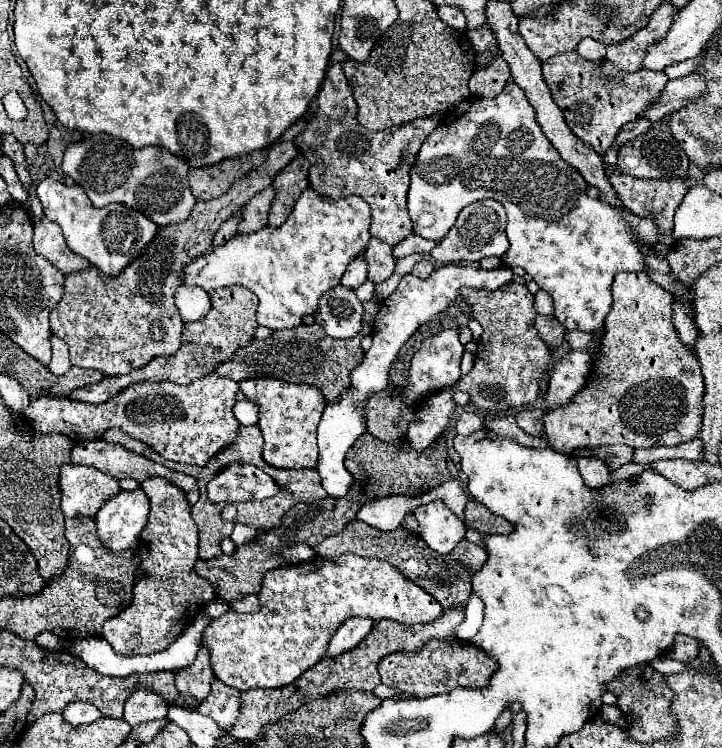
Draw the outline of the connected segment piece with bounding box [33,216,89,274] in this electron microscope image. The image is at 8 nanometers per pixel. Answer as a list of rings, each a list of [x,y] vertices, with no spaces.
[[[45,216],[39,222],[35,222],[33,248],[37,254],[45,256],[53,266],[57,266],[57,270],[61,270],[63,274],[85,270],[89,266],[87,258],[81,258],[79,254],[73,254],[69,250],[61,234],[61,228]]]

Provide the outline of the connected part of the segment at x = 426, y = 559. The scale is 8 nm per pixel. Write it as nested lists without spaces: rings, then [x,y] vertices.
[[[359,520],[349,522],[337,536],[325,538],[313,550],[315,550],[315,554],[321,554],[321,558],[337,558],[341,554],[353,552],[353,554],[365,556],[365,558],[369,556],[369,558],[377,558],[377,560],[387,560],[405,578],[409,578],[411,582],[421,586],[425,592],[429,592],[443,608],[455,608],[455,606],[467,604],[467,598],[471,594],[471,578],[487,562],[487,552],[467,540],[461,540],[451,554],[437,554],[435,550],[431,550],[425,544],[425,540],[421,536],[407,532],[405,528],[397,528],[393,532],[383,532],[383,530],[367,526],[365,522],[359,522]]]

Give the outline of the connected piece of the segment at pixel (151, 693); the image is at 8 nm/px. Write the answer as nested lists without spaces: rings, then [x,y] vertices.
[[[139,686],[125,700],[123,718],[127,720],[129,726],[135,728],[141,722],[165,718],[167,708],[169,708],[169,704],[165,702],[165,698],[161,698],[161,694],[157,694],[155,690],[147,690],[147,686]]]

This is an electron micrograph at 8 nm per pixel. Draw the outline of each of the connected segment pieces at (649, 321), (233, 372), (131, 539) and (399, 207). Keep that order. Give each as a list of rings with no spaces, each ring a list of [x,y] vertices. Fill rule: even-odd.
[[[619,272],[613,280],[613,306],[609,318],[605,318],[605,336],[601,354],[597,358],[597,380],[589,382],[571,404],[547,410],[543,416],[545,438],[555,452],[569,454],[573,448],[587,446],[611,446],[627,444],[631,448],[655,448],[677,446],[693,440],[701,430],[703,418],[703,378],[697,362],[697,354],[679,340],[679,334],[671,322],[673,298],[667,290],[651,282],[643,272]]]
[[[297,326],[293,330],[275,330],[265,340],[253,340],[247,346],[239,348],[231,360],[215,366],[213,374],[233,378],[235,382],[243,382],[245,378],[255,376],[271,376],[283,382],[293,384],[311,384],[317,386],[325,398],[325,404],[333,404],[339,400],[339,394],[349,386],[349,374],[355,366],[361,364],[365,352],[361,350],[361,338],[347,338],[347,340],[335,340],[329,338],[321,326]]]
[[[137,488],[133,492],[119,492],[103,504],[97,512],[97,532],[111,550],[127,550],[139,542],[139,534],[149,518],[149,498]]]
[[[333,64],[317,94],[317,112],[307,128],[295,136],[295,146],[309,160],[309,186],[325,198],[343,198],[349,194],[361,196],[373,210],[369,232],[373,238],[395,246],[413,234],[407,212],[409,170],[415,162],[419,146],[429,130],[437,128],[443,114],[419,118],[383,132],[365,130],[357,120],[357,104],[353,90],[343,74],[343,64]]]

